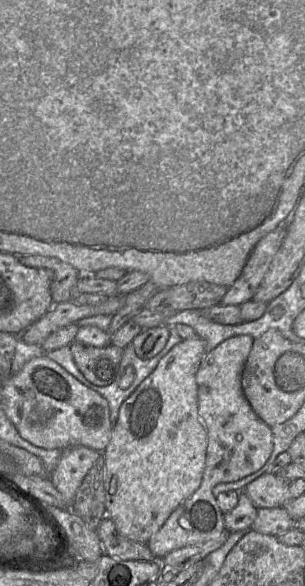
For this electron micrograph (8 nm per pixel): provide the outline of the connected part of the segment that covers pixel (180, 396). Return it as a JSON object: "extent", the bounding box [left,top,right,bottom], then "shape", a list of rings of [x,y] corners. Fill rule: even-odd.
{"extent":[105,336,208,542],"shape":[[[196,336],[176,344],[134,392],[122,403],[105,458],[106,514],[126,538],[147,542],[159,531],[173,511],[200,487],[208,445],[207,431],[198,414],[196,374],[206,354],[203,340]]]}

